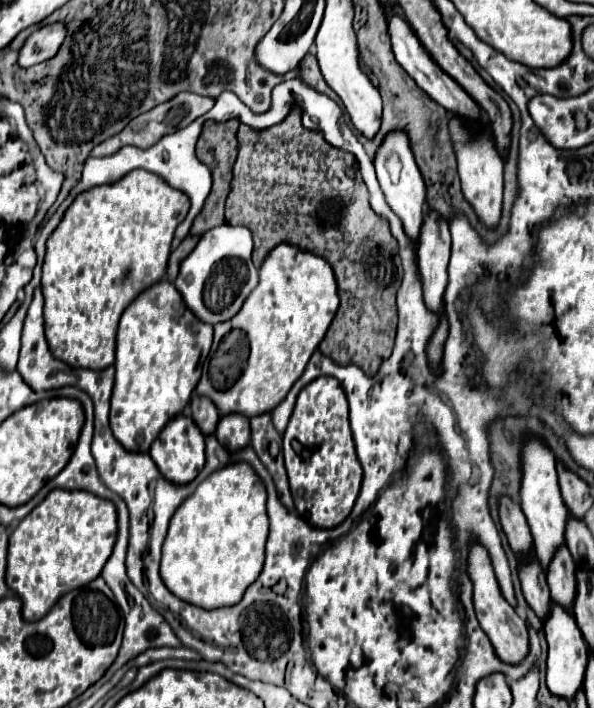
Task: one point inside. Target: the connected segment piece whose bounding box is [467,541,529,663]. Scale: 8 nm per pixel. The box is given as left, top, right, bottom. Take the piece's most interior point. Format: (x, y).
(507, 631)

